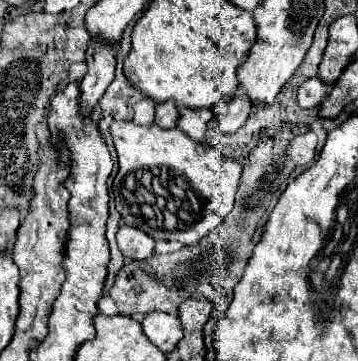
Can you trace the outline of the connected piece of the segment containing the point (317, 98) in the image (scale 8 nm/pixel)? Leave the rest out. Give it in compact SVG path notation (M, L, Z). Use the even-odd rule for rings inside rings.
M311 78L311 80L305 80L301 86L299 86L299 96L297 96L297 102L301 108L315 108L323 102L323 98L327 96L327 88L325 84L319 80L319 78Z

